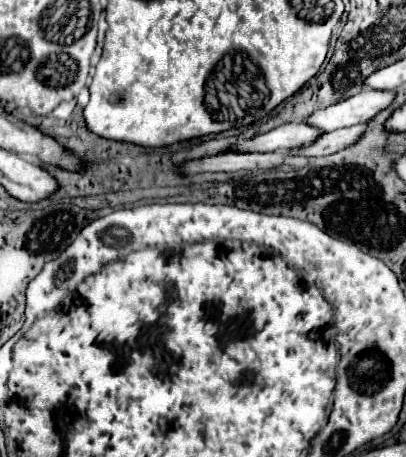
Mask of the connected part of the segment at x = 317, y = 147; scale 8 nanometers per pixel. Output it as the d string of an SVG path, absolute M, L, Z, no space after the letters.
M368 123L350 127L350 129L340 129L334 133L324 133L316 143L304 147L304 149L292 149L288 151L290 155L304 155L304 157L312 157L312 155L332 155L340 149L346 149L350 145L354 145L356 141L360 141L360 137L364 135Z

